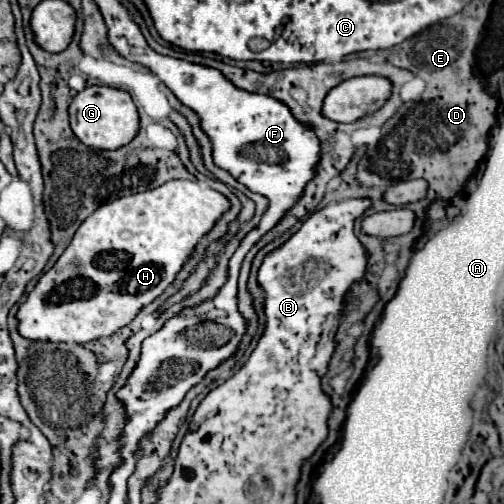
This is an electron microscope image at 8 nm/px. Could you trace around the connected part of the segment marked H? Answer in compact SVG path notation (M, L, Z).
M166 181L164 185L114 199L100 205L74 233L70 245L60 255L56 265L46 271L34 291L30 291L26 303L20 305L18 333L32 341L52 341L52 343L88 343L98 337L112 335L120 327L132 323L136 313L154 301L168 285L174 281L176 271L182 269L184 261L190 257L194 245L204 233L208 233L218 217L230 207L228 199L196 181Z

